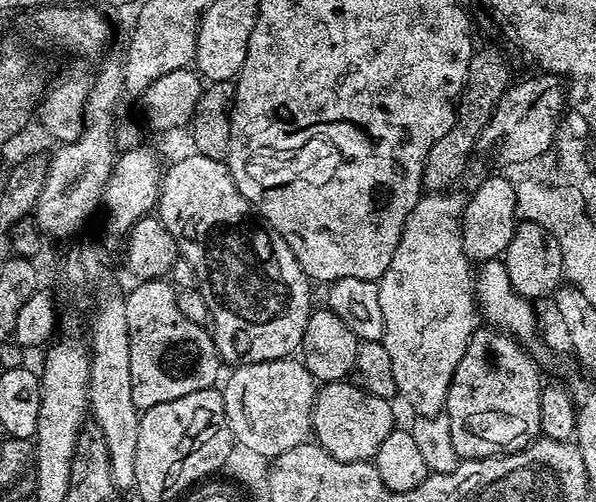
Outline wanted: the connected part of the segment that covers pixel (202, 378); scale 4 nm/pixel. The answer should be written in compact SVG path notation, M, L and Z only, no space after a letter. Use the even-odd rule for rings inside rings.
M167 280L142 281L133 286L124 297L124 306L130 331L130 379L137 410L213 388L222 362L216 356L211 332L178 311L176 289Z

